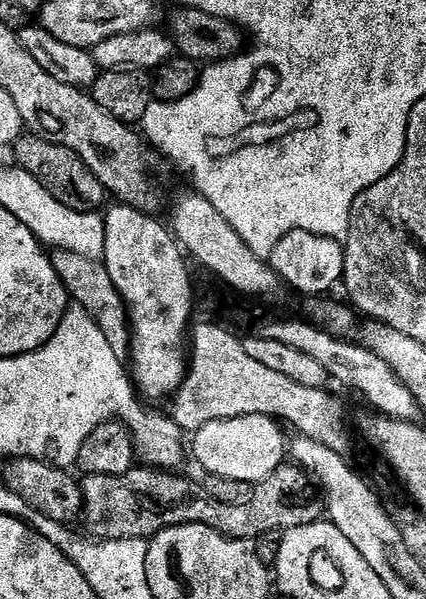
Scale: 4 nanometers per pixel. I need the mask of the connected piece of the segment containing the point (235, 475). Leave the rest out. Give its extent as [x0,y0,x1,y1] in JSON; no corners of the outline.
[191,414,289,486]

